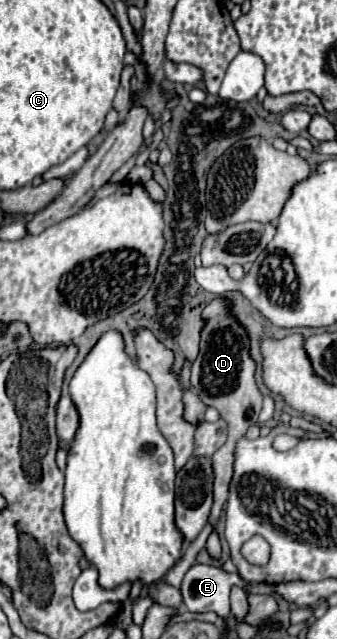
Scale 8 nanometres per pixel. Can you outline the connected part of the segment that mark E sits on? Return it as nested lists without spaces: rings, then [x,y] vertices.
[[[193,565],[181,583],[183,603],[189,611],[215,611],[221,617],[229,615],[231,585],[245,587],[239,575],[229,575],[219,567]]]

